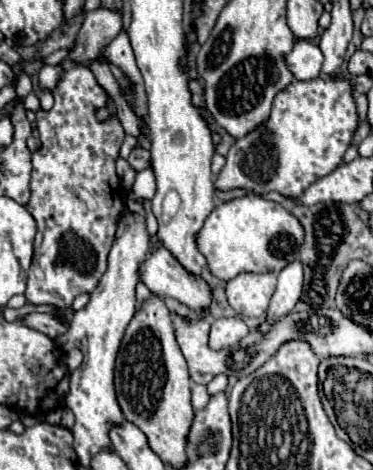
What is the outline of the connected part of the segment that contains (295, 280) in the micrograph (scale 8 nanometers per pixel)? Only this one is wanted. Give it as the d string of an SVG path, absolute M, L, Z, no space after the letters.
M300 261L288 263L288 267L284 267L284 271L278 273L278 287L268 307L268 319L258 325L260 331L268 331L270 325L276 321L276 317L284 317L294 309L302 293L302 281L304 281L304 273Z

